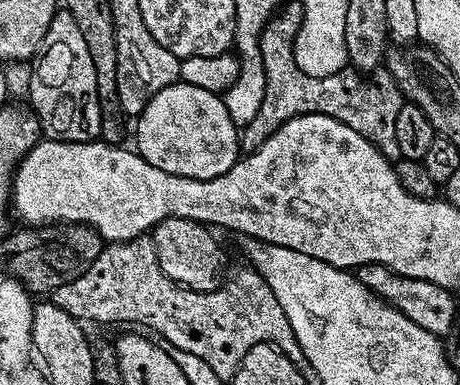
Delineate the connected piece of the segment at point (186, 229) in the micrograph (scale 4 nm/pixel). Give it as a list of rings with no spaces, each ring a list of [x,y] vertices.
[[[185,218],[162,220],[149,233],[153,246],[157,250],[157,262],[163,273],[174,284],[179,284],[182,288],[192,288],[195,292],[216,292],[225,280],[223,248],[215,241],[214,234],[216,235],[208,225]]]

